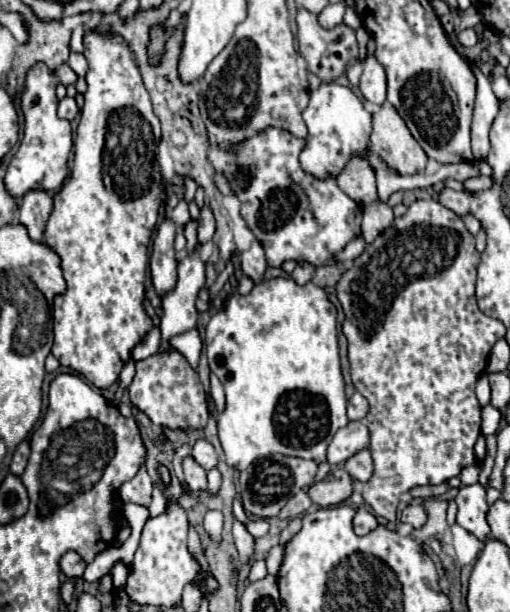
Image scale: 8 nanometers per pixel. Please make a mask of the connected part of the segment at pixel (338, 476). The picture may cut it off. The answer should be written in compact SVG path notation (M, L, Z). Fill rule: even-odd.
M332 468L322 482L310 488L310 498L314 504L322 508L338 506L340 502L350 498L352 488L354 488L354 480L350 478L350 474L346 474L346 470L342 468Z

